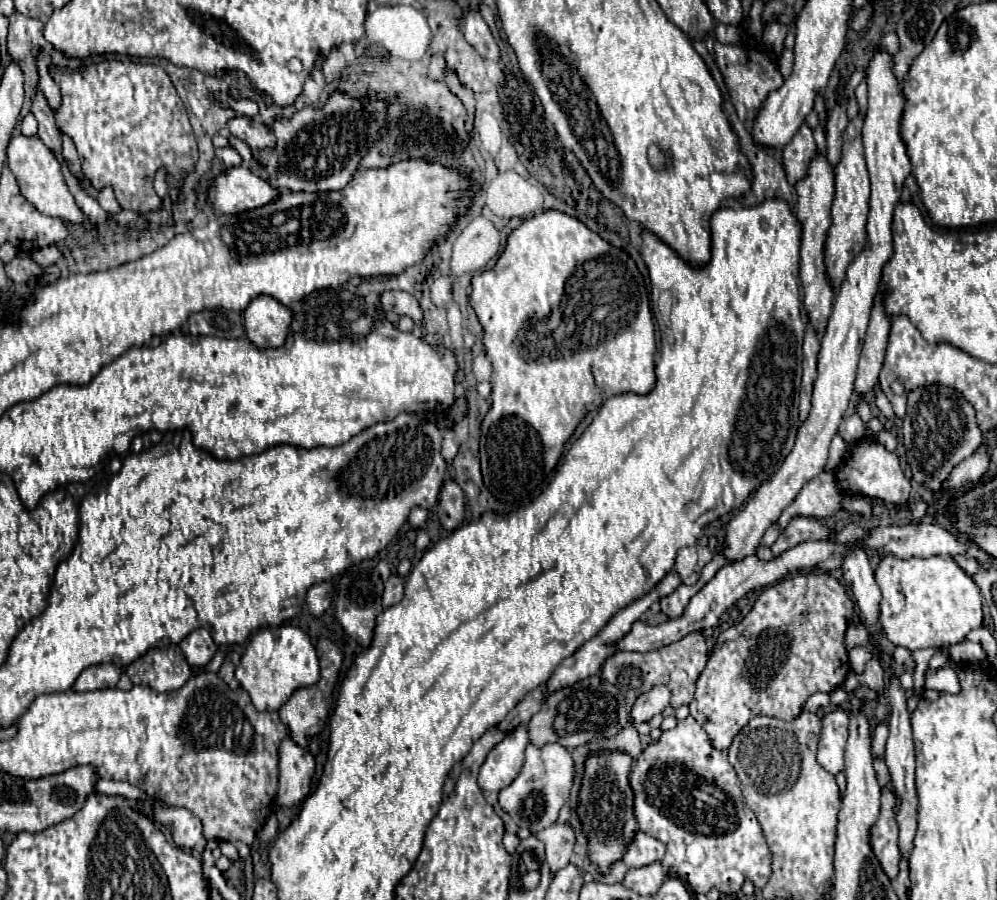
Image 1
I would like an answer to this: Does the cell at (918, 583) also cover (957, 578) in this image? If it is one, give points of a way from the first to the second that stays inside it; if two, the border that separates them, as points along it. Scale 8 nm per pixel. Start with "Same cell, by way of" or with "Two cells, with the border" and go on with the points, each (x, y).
Same cell, by way of (957, 579)

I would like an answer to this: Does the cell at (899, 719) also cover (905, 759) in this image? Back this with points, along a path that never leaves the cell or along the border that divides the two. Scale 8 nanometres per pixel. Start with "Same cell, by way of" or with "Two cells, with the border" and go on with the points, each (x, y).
Same cell, by way of (902, 733)

